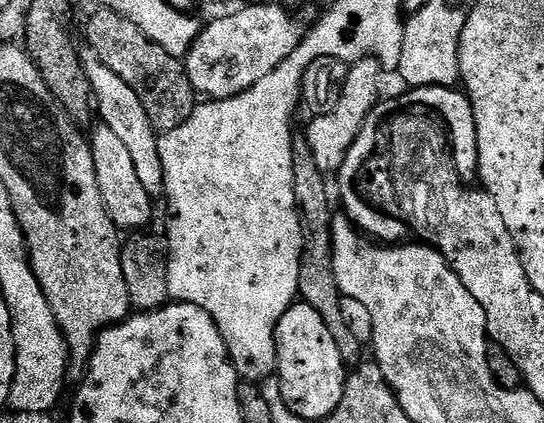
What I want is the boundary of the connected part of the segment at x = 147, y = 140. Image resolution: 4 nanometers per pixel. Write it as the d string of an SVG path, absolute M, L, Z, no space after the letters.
M89 46L80 51L79 60L85 66L85 75L89 77L89 86L93 86L98 119L105 126L109 126L109 130L114 130L119 141L129 150L141 186L145 186L145 190L152 198L162 197L165 170L161 166L160 133L156 132L154 126L150 124L141 99L137 96L137 90L133 90L133 86L129 86L129 82L125 82L125 78L113 74L113 70L109 70L109 66L105 66L105 62L101 62L101 58L97 58L97 54Z

